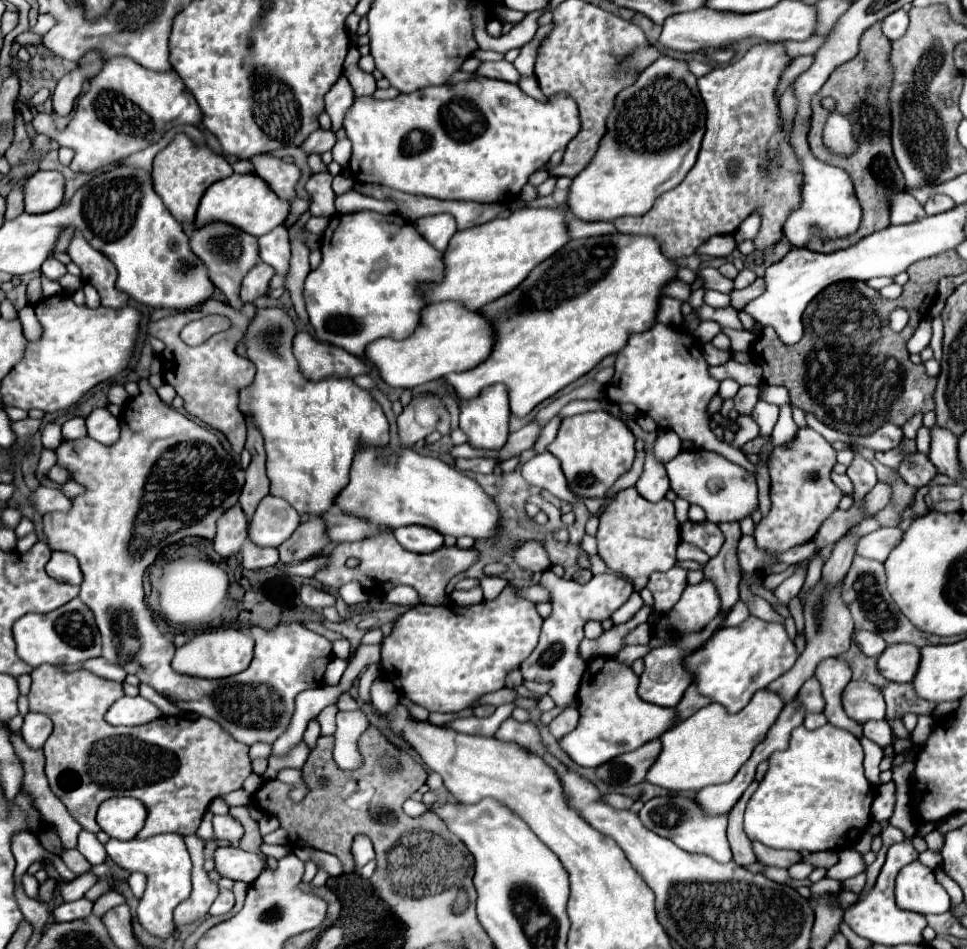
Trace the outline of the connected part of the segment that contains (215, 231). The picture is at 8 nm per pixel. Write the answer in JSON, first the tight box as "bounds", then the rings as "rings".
{"bounds":[183,222,259,308],"rings":[[[185,222],[183,230],[189,236],[189,246],[195,252],[195,256],[201,258],[201,262],[207,266],[209,280],[213,282],[215,288],[219,288],[225,296],[227,302],[233,308],[241,308],[243,302],[239,300],[239,290],[245,274],[259,262],[259,248],[257,248],[257,238],[227,224],[227,222],[209,222],[201,228],[195,226],[195,222]]]}

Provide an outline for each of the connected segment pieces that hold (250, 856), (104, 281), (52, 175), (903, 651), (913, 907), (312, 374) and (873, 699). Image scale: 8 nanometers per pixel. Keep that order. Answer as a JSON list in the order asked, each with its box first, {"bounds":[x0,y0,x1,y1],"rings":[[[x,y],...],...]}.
[{"bounds":[215,846,267,884],"rings":[[[225,846],[215,852],[215,870],[231,880],[251,884],[265,868],[267,862],[261,854],[245,852],[239,846]]]},{"bounds":[69,232,129,310],"rings":[[[79,232],[71,240],[69,256],[81,268],[83,282],[97,288],[97,292],[101,296],[101,306],[119,310],[129,304],[129,296],[115,288],[117,270],[111,264],[111,260],[107,260],[99,250],[91,248],[87,244],[87,240],[83,240],[83,236],[79,236]]]},{"bounds":[25,172,65,212],"rings":[[[35,172],[25,186],[25,212],[51,212],[51,208],[57,208],[63,202],[63,188],[65,178],[61,172]]]},{"bounds":[877,644,921,682],"rings":[[[913,644],[887,646],[879,656],[877,668],[891,682],[911,682],[919,670],[921,652]]]},{"bounds":[895,860,951,915],"rings":[[[919,860],[907,864],[895,884],[895,900],[901,910],[923,915],[943,914],[951,908],[949,894],[935,880],[933,870],[923,866]]]},{"bounds":[293,330,373,380],"rings":[[[301,330],[295,336],[293,352],[303,368],[303,374],[309,380],[321,380],[327,376],[357,376],[357,374],[371,374],[373,364],[365,358],[351,356],[333,344],[319,342],[309,332]]]},{"bounds":[841,680,883,724],"rings":[[[851,680],[847,684],[847,688],[843,690],[841,702],[843,702],[843,708],[849,718],[853,718],[859,724],[865,724],[871,718],[883,716],[881,698],[883,698],[883,694],[875,686]]]}]

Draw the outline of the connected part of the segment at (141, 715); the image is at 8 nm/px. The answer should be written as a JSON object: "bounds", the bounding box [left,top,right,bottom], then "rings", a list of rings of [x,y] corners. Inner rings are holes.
{"bounds":[107,696,163,726],"rings":[[[123,696],[107,712],[107,722],[113,726],[139,726],[161,718],[163,712],[143,696]]]}

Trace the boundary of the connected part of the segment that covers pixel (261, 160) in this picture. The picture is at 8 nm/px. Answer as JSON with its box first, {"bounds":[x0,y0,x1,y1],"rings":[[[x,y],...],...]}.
{"bounds":[251,154,301,202],"rings":[[[271,154],[251,156],[251,164],[255,166],[255,174],[259,174],[281,198],[289,202],[295,200],[295,184],[301,176],[295,164],[287,164]]]}

